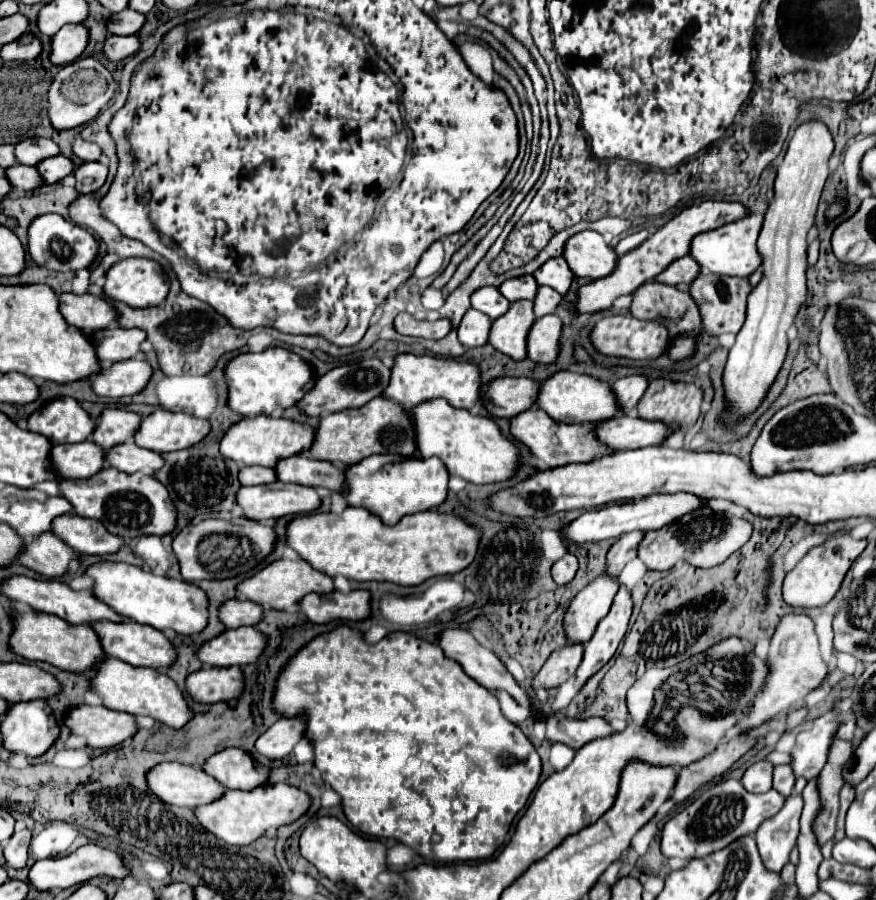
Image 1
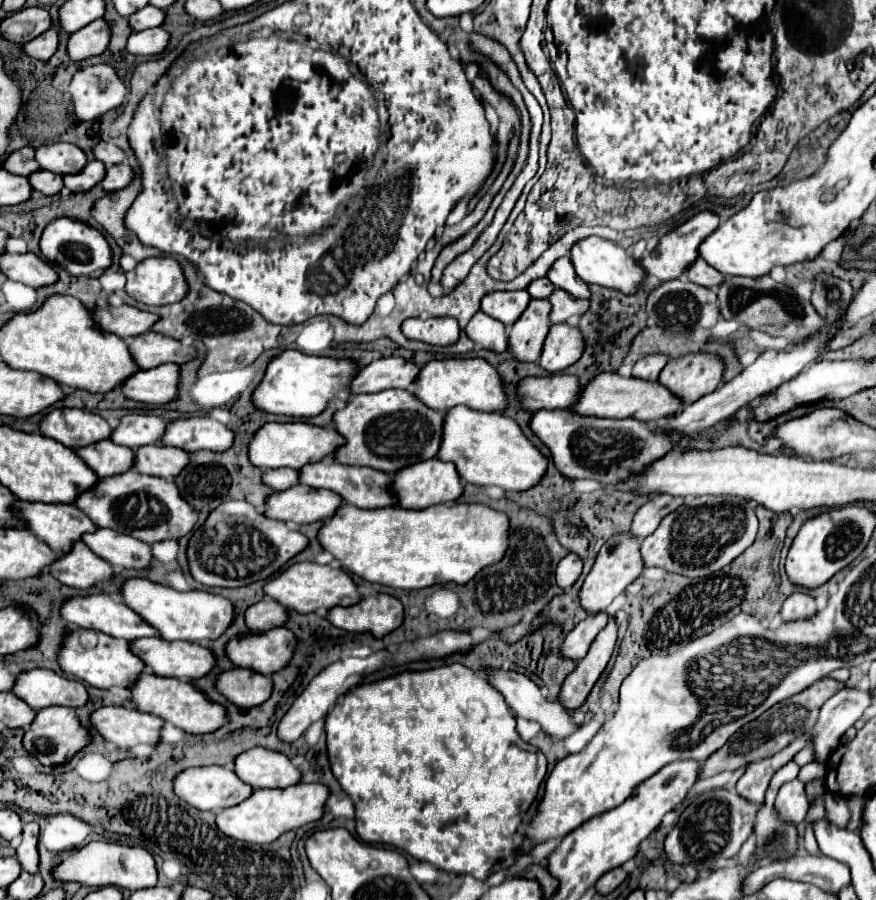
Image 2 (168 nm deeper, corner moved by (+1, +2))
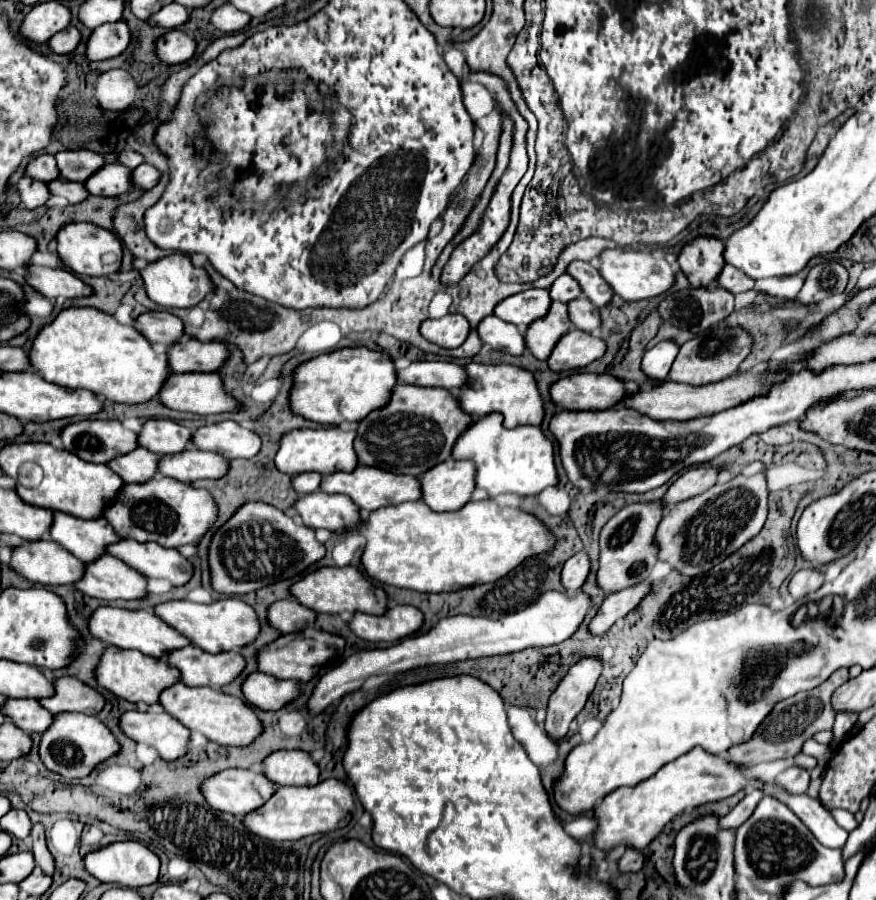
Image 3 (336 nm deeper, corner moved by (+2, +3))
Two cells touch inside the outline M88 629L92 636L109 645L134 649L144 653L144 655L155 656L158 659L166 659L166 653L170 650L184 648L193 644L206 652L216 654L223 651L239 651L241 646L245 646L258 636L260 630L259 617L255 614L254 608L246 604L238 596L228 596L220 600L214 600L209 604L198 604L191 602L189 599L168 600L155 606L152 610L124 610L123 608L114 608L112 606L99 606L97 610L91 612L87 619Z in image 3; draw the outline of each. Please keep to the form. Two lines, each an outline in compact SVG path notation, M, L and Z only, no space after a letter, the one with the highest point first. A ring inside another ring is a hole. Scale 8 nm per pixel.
M238 596L216 599L209 604L198 604L189 599L168 600L166 598L166 602L155 606L153 611L155 616L186 637L193 646L198 646L211 654L239 651L241 646L254 641L260 630L259 617L255 614L254 608Z
M99 606L97 610L91 612L87 621L90 634L103 643L124 649L134 649L158 659L166 659L165 655L170 650L184 648L191 644L186 637L155 616L154 611L150 609L124 610L112 606Z

